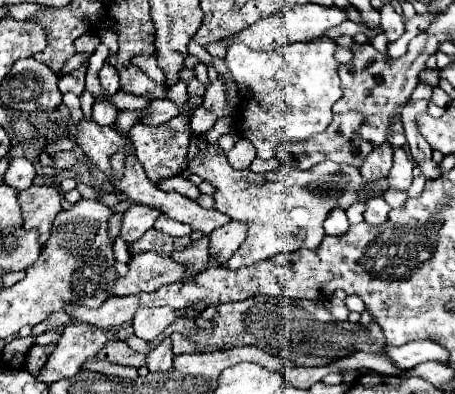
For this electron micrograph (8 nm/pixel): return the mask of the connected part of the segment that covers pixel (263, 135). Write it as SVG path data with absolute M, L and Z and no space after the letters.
M316 39L310 42L298 42L274 49L274 51L254 51L246 45L230 45L226 53L226 65L234 75L236 83L246 83L252 91L252 97L242 103L238 129L246 139L256 147L260 159L272 159L278 141L302 141L310 139L316 133L322 133L332 123L332 105L342 97L338 61L334 59L336 51L334 39Z

